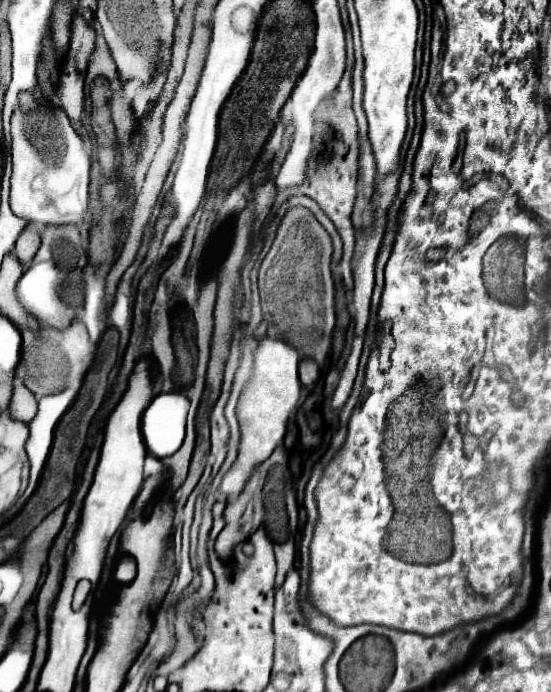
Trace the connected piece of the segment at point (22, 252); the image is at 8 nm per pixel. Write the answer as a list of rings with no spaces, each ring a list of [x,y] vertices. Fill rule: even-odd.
[[[31,223],[23,235],[19,237],[17,241],[17,247],[15,247],[15,255],[21,259],[21,263],[29,263],[33,259],[33,255],[37,253],[37,247],[41,247],[41,239],[39,239],[39,231],[37,227]]]

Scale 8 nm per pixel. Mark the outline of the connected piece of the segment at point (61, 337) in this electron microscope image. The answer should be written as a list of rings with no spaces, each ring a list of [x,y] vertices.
[[[75,319],[73,325],[65,331],[41,327],[41,333],[21,329],[21,335],[23,335],[23,353],[21,363],[17,367],[17,377],[25,381],[27,389],[33,391],[37,399],[63,391],[73,381],[83,381],[87,369],[93,365],[95,345],[91,343],[87,327],[81,323],[81,319]]]

